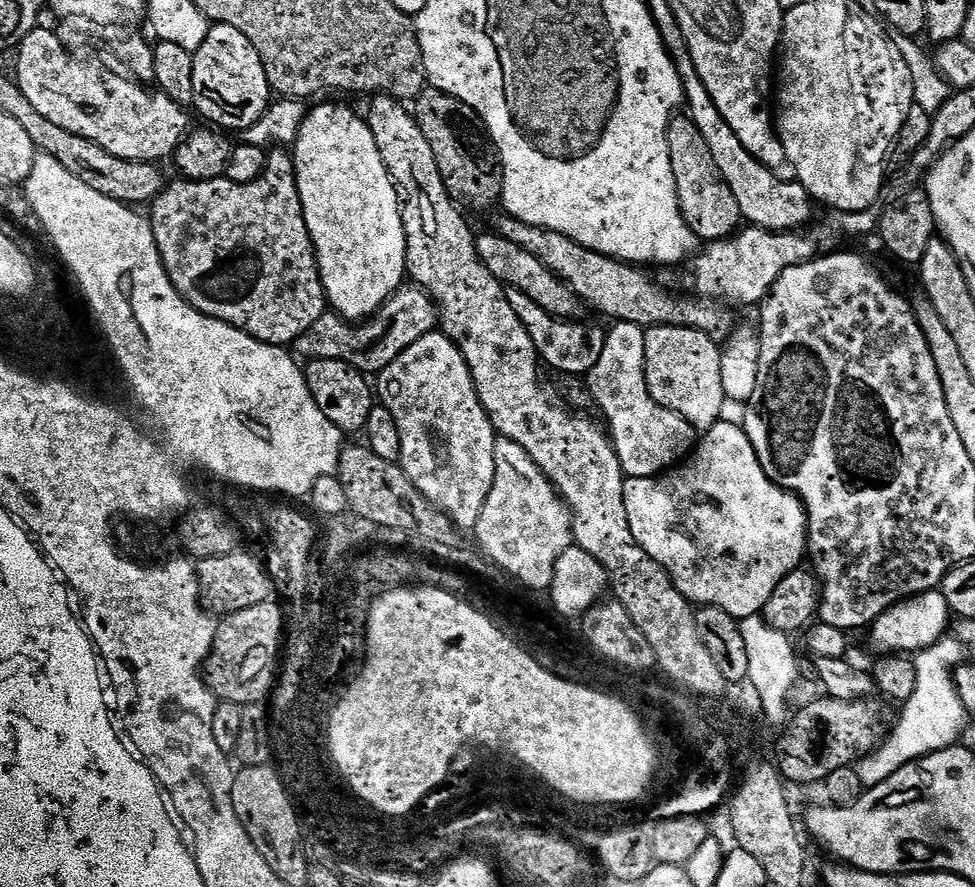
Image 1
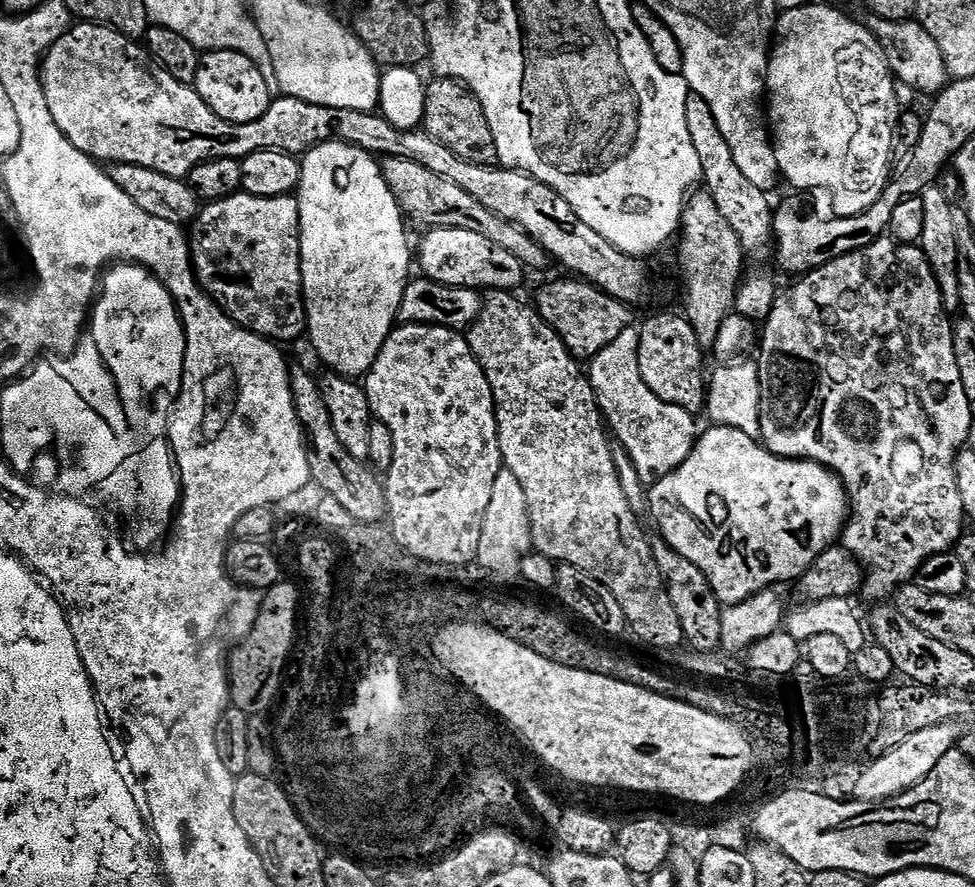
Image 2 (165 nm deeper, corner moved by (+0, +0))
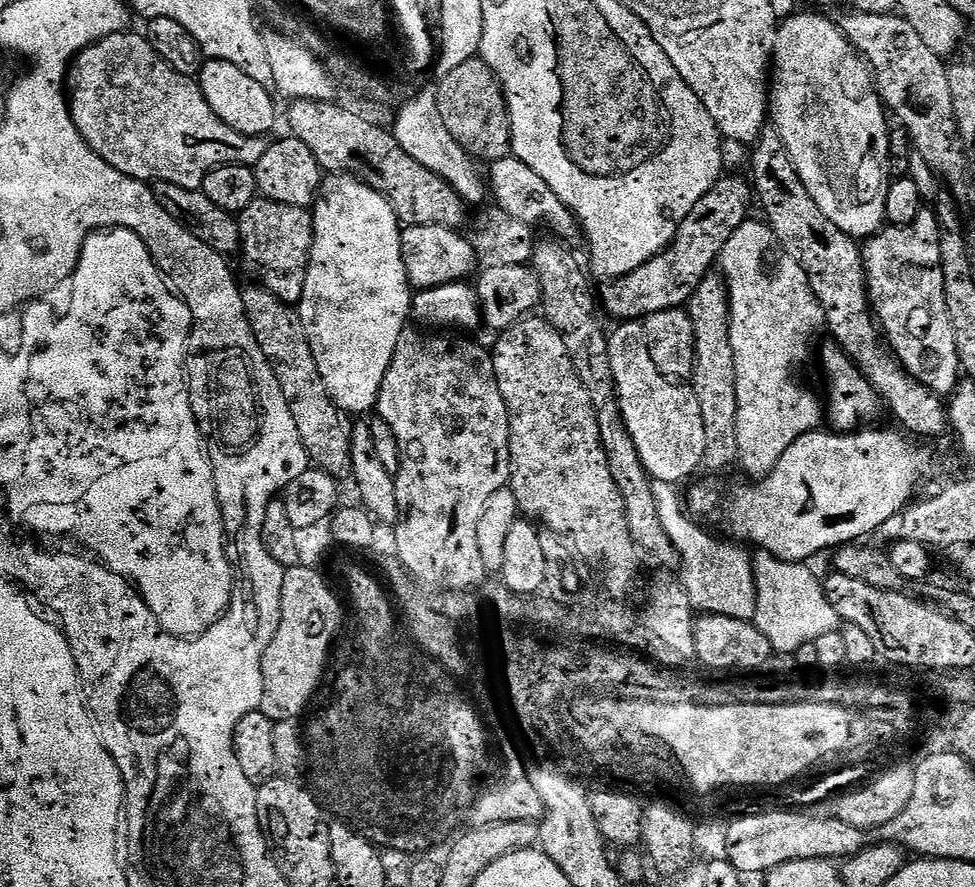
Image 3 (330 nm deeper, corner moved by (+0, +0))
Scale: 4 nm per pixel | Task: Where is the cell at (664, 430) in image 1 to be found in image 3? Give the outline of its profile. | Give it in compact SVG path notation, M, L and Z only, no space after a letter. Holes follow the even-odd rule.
M620 322L615 327L616 329L611 329L608 338L608 353L612 359L616 396L620 399L620 409L630 430L630 438L634 438L634 446L638 446L642 466L652 480L680 486L683 480L691 481L691 476L696 471L701 471L702 454L706 450L706 430L702 426L702 410L698 410L698 398L694 398L687 383L668 379L658 370L658 366L654 366L643 323Z

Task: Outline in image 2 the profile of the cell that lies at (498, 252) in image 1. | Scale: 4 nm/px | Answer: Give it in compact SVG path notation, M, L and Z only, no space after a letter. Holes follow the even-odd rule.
M428 228L420 240L418 248L418 268L427 279L446 286L462 286L477 290L495 290L512 292L524 280L526 269L510 250L497 246L482 234L474 234L470 230L454 230L453 228Z

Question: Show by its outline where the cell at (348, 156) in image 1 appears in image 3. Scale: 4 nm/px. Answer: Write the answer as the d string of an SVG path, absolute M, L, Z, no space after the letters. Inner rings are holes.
M328 174L321 179L320 191L317 192L315 201L310 209L312 213L312 253L308 259L306 270L306 282L302 290L302 298L298 305L298 311L302 318L302 326L306 330L306 338L310 342L310 350L314 350L314 362L318 362L318 374L322 374L322 382L326 385L326 394L335 402L341 413L348 412L372 412L380 397L382 378L386 378L386 370L394 358L394 350L398 346L398 338L409 327L412 314L412 298L414 289L408 283L406 266L402 262L402 246L400 234L402 225L400 219L394 214L390 202L378 190L366 186L355 176L347 174Z

